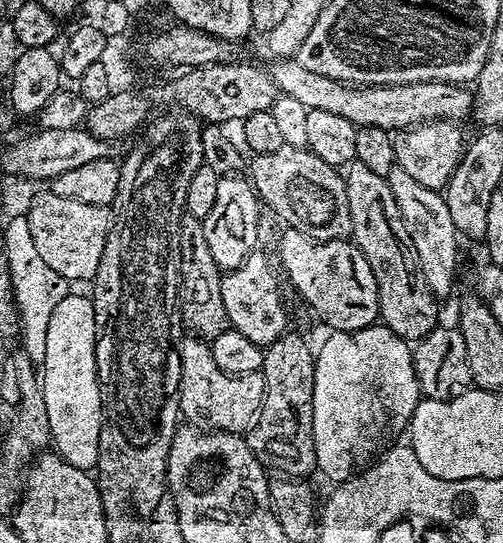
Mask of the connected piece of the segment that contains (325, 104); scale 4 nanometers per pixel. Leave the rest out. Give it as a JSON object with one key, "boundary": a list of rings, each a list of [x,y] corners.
{"boundary":[[[275,59],[270,62],[269,72],[275,80],[276,90],[282,96],[292,97],[305,103],[307,109],[330,111],[333,115],[341,115],[341,119],[349,119],[357,127],[381,127],[388,131],[402,131],[411,129],[423,121],[453,121],[463,123],[466,117],[473,113],[473,93],[470,88],[450,81],[430,81],[429,83],[409,83],[408,85],[346,85],[344,81],[334,81],[323,75],[316,75],[313,71],[305,71],[294,59]]]}

